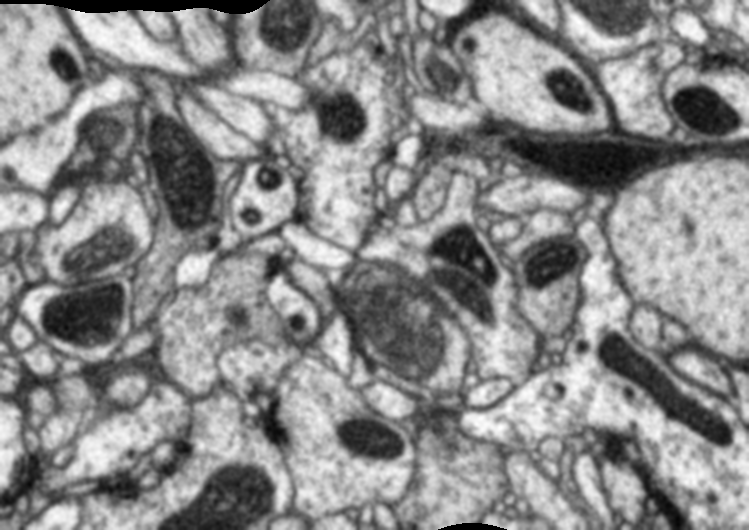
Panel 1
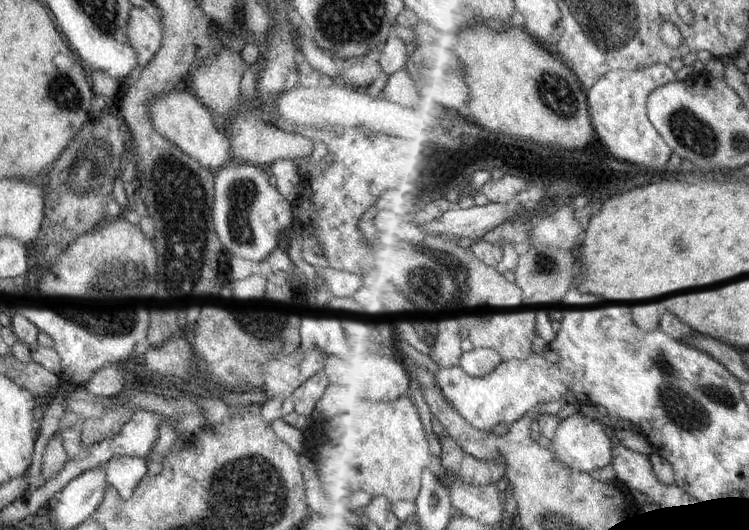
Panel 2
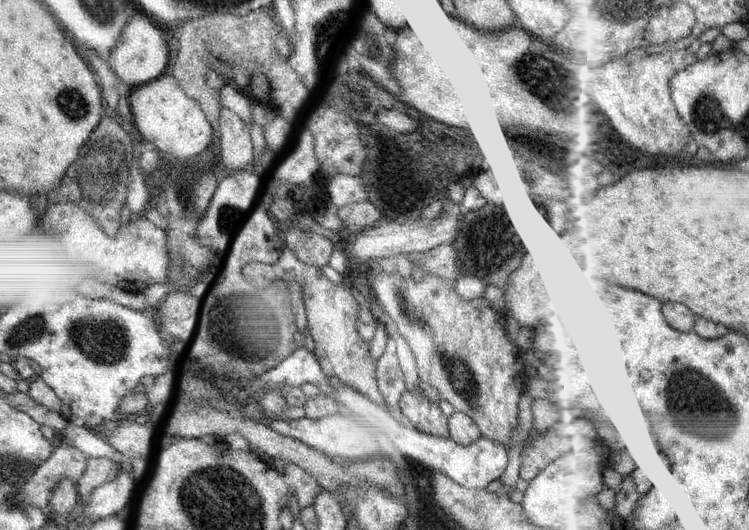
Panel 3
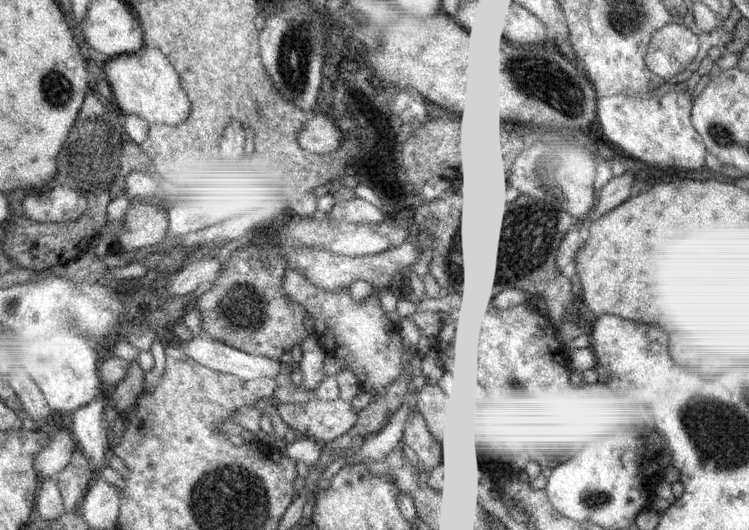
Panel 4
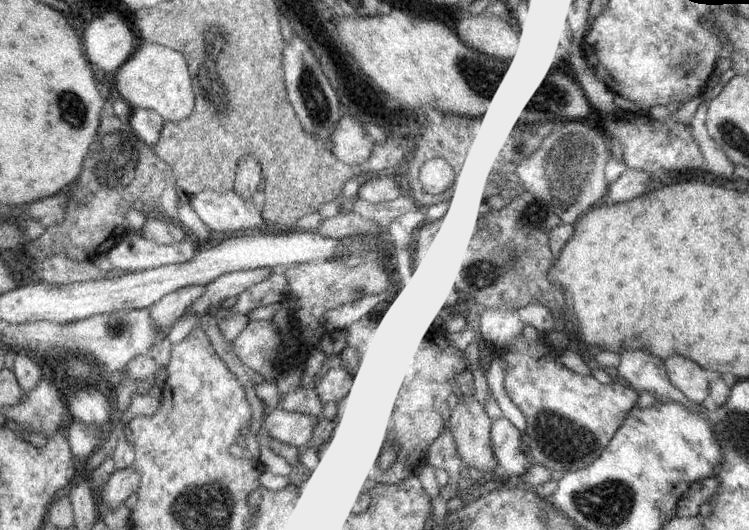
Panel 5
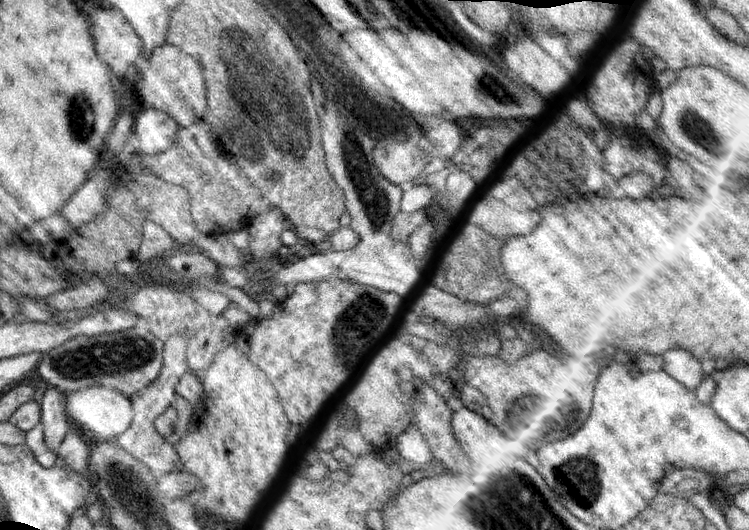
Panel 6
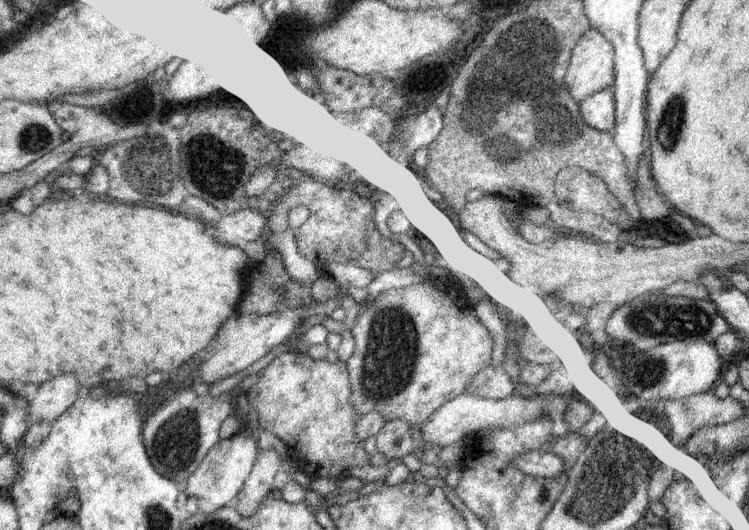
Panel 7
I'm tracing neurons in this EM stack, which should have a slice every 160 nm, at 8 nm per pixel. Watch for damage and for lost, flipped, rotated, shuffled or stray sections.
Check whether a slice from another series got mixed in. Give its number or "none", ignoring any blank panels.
none

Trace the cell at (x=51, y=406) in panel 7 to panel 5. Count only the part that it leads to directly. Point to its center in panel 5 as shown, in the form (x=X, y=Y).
(x=688, y=378)

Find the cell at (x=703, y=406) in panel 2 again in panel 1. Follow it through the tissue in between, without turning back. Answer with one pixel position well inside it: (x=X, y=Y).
(x=700, y=459)

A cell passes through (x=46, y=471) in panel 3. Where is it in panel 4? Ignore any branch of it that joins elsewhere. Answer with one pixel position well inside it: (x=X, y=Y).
(x=51, y=463)

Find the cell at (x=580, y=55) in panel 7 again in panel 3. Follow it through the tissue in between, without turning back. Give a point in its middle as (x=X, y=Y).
(x=166, y=118)

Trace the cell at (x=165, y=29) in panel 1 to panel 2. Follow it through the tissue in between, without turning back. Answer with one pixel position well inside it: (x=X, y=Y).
(x=145, y=35)

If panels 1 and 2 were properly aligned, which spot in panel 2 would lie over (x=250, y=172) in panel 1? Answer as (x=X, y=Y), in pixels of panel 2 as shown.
(x=235, y=187)

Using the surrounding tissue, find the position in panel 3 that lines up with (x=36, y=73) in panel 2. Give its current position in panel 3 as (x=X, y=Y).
(x=41, y=81)

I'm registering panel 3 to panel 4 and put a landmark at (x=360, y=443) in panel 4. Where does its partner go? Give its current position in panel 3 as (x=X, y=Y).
(x=360, y=467)

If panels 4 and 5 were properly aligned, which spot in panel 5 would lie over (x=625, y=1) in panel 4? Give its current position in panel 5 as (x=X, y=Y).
(x=637, y=7)

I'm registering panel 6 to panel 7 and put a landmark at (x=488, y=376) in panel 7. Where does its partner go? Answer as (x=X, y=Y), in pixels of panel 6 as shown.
(x=255, y=385)

